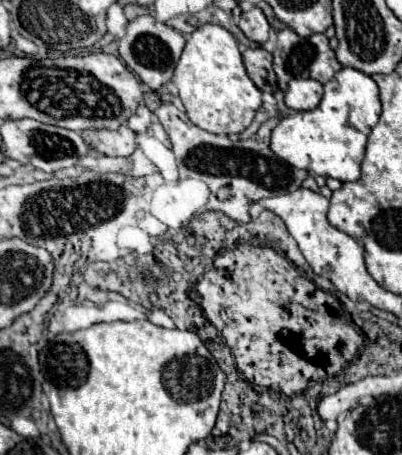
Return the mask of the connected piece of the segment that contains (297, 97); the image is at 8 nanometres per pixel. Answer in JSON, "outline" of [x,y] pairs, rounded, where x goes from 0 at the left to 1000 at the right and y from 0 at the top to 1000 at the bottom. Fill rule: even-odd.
{"outline":[[[729,174],[709,204],[709,226],[729,244],[769,244],[799,226],[803,187],[784,174]]]}

